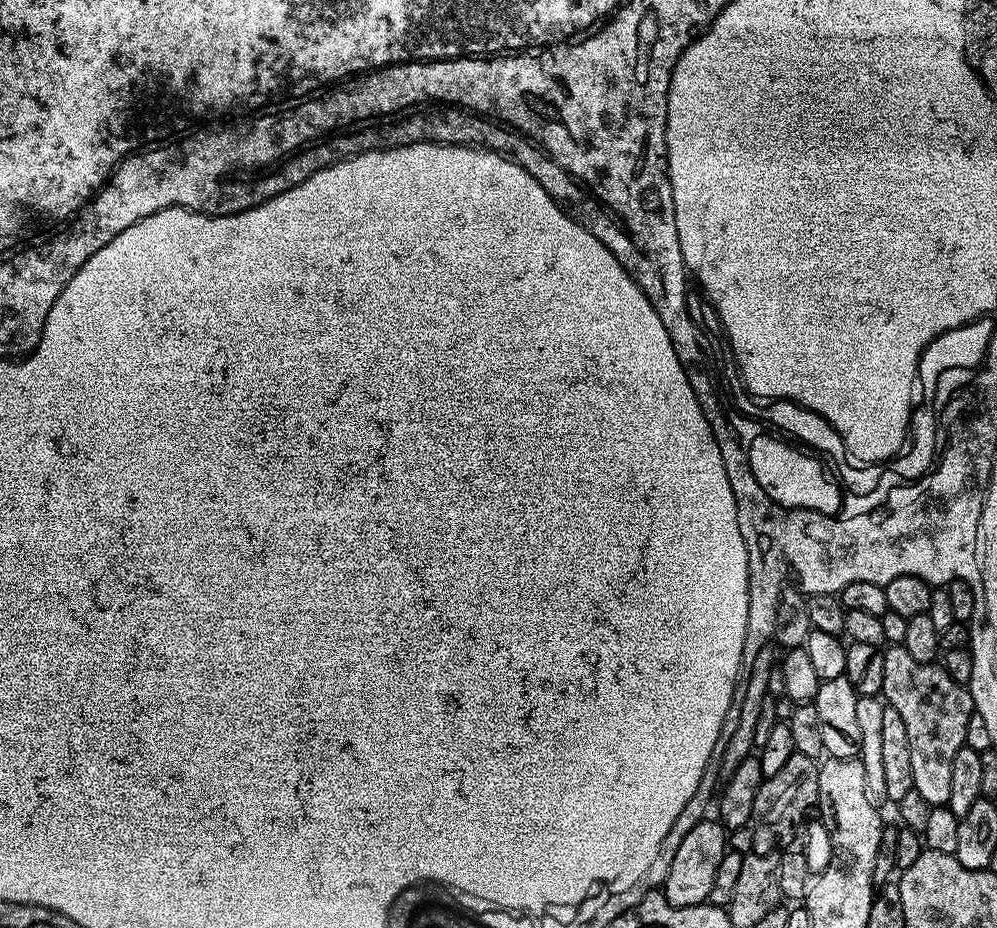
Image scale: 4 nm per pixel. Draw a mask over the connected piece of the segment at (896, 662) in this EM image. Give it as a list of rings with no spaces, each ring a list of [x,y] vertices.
[[[903,646],[889,647],[884,652],[884,665],[886,674],[882,696],[887,707],[898,710],[898,714],[902,714],[902,722],[906,722],[906,738],[910,738],[910,774],[914,774],[912,787],[915,795],[920,795],[928,806],[947,805],[956,787],[954,757],[958,755],[959,748],[965,747],[967,723],[974,713],[972,695],[939,663],[918,662]]]

